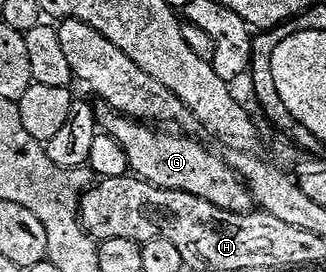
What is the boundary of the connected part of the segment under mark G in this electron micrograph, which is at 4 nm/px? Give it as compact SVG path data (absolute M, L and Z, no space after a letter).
M103 102L94 104L94 117L98 119L101 131L124 146L124 154L130 163L129 171L138 179L146 180L152 186L196 194L196 198L204 198L224 210L230 210L230 180L239 176L226 165L221 155L213 156L204 145L197 144L198 140L193 135L178 130L153 132L155 129L149 123L130 119Z

